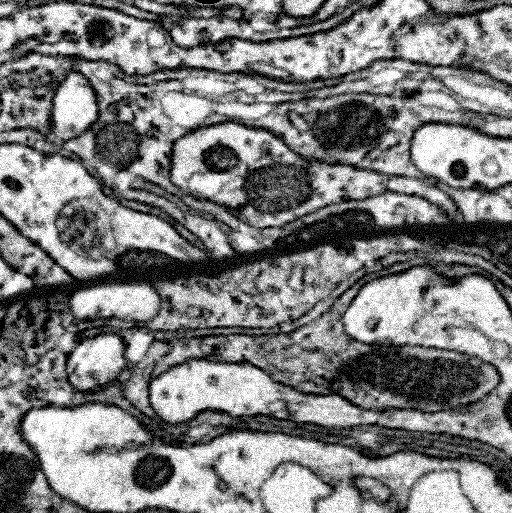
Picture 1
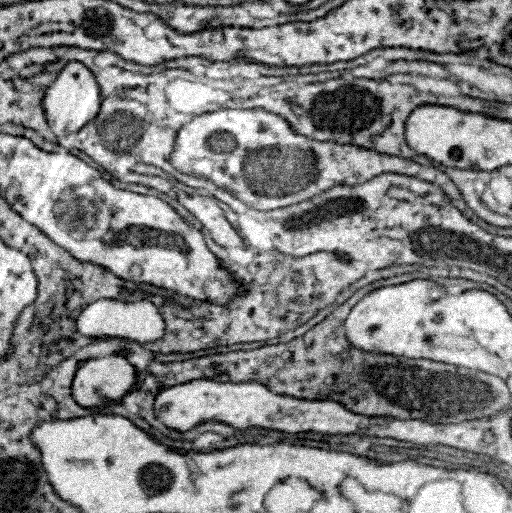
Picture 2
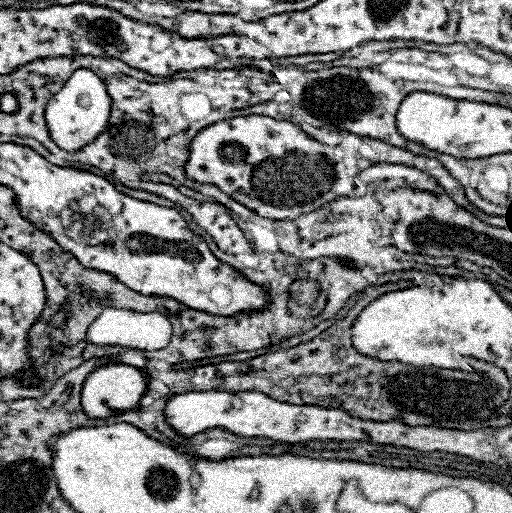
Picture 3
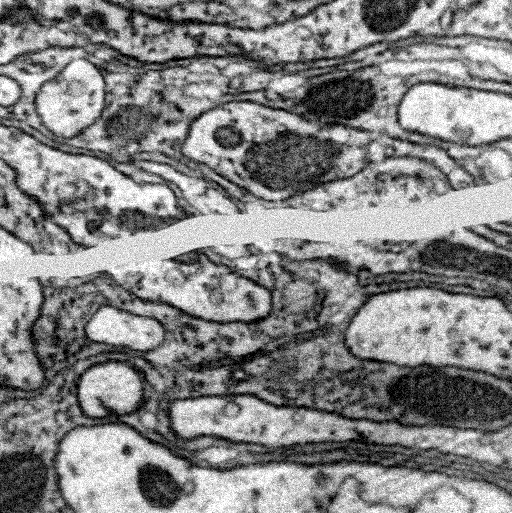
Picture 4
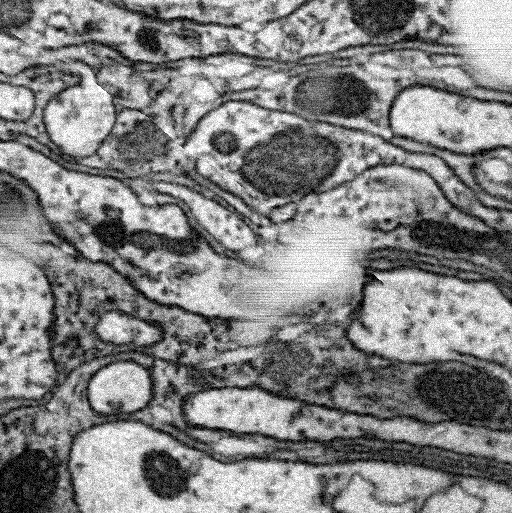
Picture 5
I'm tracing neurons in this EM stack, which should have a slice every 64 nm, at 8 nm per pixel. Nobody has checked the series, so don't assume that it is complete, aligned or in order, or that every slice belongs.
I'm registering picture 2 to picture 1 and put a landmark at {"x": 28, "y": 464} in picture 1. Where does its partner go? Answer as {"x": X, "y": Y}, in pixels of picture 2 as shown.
{"x": 29, "y": 472}

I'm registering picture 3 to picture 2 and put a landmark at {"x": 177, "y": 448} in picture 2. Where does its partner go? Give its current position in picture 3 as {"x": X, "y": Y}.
{"x": 183, "y": 456}

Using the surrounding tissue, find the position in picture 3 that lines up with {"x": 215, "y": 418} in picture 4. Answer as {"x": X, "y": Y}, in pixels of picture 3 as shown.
{"x": 218, "y": 411}

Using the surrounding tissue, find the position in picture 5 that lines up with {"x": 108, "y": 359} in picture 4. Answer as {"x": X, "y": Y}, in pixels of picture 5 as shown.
{"x": 115, "y": 359}

